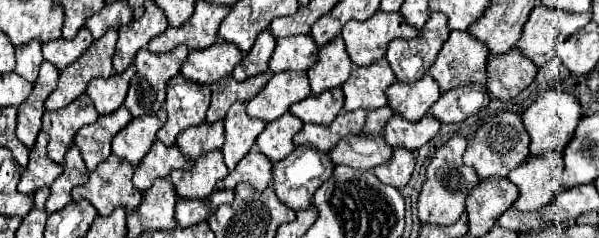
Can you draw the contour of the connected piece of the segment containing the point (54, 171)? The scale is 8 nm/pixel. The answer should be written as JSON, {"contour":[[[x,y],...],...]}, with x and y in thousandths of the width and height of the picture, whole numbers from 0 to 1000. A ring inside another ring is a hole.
{"contour":[[[67,555],[57,622],[50,630],[50,689],[30,765],[30,798],[37,815],[57,815],[73,782],[87,782],[87,765],[104,731],[104,697],[80,664],[77,613],[80,563]]]}

